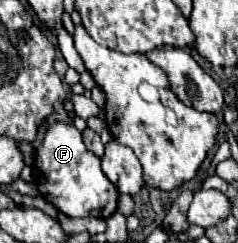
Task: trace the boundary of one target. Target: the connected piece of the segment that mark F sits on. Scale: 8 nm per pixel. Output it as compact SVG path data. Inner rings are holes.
M57 121L49 125L41 141L41 147L37 147L35 151L35 161L31 169L33 169L33 183L39 195L67 217L107 219L117 209L117 197L119 197L117 189L103 175L101 159L85 147L83 137L73 123Z

